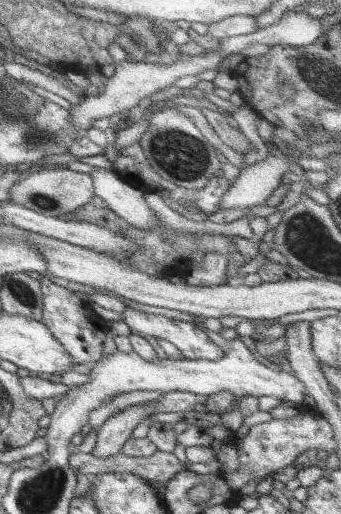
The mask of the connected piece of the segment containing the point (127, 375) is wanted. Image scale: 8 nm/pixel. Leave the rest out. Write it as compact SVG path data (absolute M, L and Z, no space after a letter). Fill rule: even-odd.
M239 337L228 342L228 353L217 361L156 359L148 362L139 358L136 353L124 354L118 351L114 355L102 355L96 365L92 365L88 383L72 387L66 392L66 396L56 403L44 437L48 444L48 460L44 461L42 469L68 469L71 456L69 447L72 442L78 441L87 429L90 412L106 405L107 401L113 401L116 397L133 391L159 391L162 395L170 391L184 391L205 399L216 393L231 393L236 398L244 395L258 398L274 397L299 406L306 395L306 387L302 386L292 373L287 369L273 371L259 363Z

